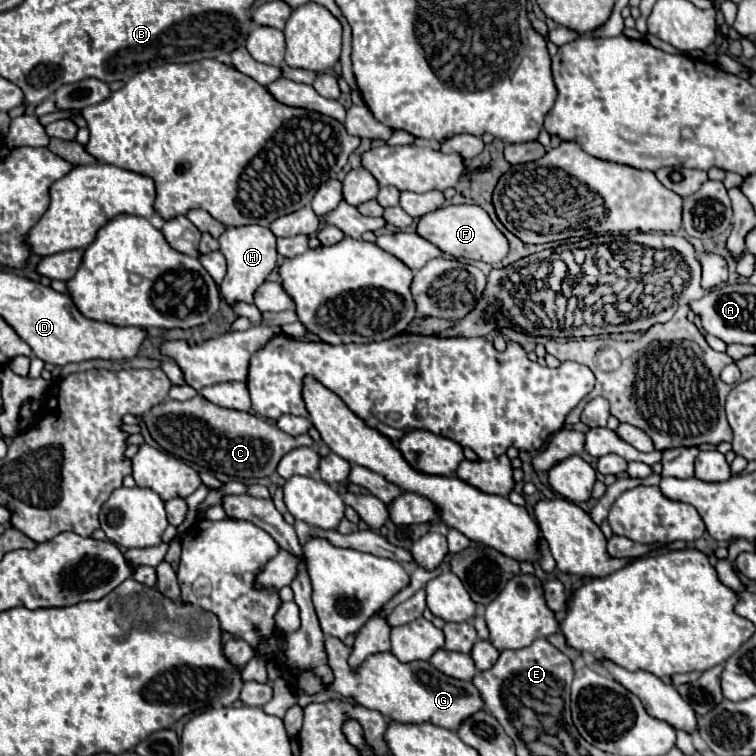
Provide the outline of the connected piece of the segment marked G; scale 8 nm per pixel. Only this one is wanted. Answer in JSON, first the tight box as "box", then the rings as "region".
{"box":[326,639,486,731],"region":[[[326,639],[326,653],[330,667],[334,671],[332,691],[342,697],[354,697],[362,707],[376,709],[382,715],[398,721],[398,723],[432,723],[450,731],[458,731],[466,717],[472,717],[480,709],[486,709],[478,689],[474,689],[472,681],[452,679],[432,667],[428,661],[412,661],[400,663],[392,653],[370,655],[358,671],[350,671],[346,659],[350,655],[350,647],[346,647],[340,639]]]}

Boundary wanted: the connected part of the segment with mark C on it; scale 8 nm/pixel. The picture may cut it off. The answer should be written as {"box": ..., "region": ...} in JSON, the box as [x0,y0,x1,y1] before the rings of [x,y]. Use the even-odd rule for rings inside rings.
{"box":[142,395,314,479],"region":[[[202,395],[188,401],[164,401],[144,413],[142,419],[156,443],[170,455],[200,465],[212,473],[224,473],[238,479],[270,477],[288,451],[302,445],[314,447],[310,435],[292,437],[256,415],[218,407]]]}

